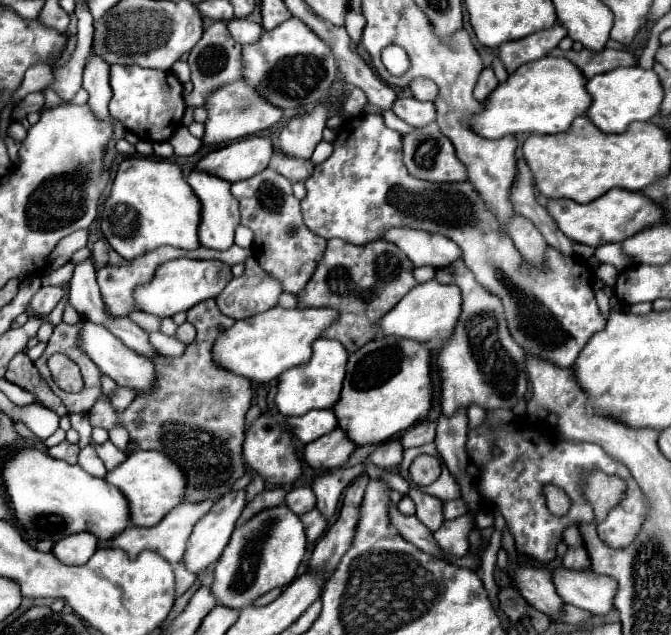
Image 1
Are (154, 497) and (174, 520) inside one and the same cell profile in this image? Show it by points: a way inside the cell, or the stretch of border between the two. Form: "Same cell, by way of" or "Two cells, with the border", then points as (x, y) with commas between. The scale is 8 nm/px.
Two cells, with the border (130, 526), (154, 527), (171, 509), (182, 503)

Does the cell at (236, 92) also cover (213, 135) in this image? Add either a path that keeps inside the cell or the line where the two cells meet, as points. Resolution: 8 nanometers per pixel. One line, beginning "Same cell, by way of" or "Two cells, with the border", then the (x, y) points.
Same cell, by way of (230, 118)

